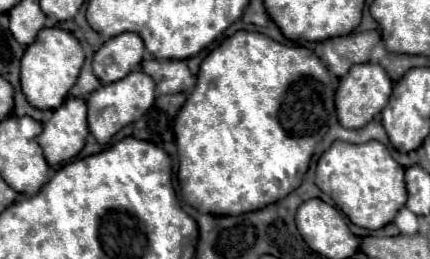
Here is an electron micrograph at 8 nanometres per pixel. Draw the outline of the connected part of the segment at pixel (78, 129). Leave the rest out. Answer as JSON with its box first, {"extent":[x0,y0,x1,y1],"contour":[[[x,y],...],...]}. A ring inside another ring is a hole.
{"extent":[38,97,88,165],"contour":[[[68,97],[62,107],[58,107],[44,131],[38,135],[38,143],[44,149],[44,157],[50,165],[74,159],[88,137],[86,123],[86,103],[84,99]]]}

